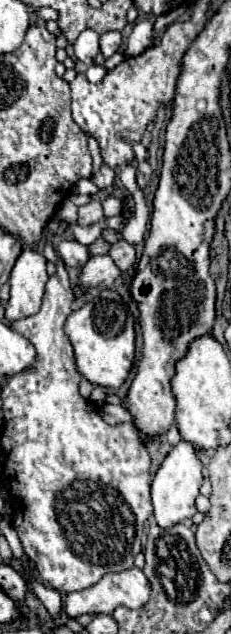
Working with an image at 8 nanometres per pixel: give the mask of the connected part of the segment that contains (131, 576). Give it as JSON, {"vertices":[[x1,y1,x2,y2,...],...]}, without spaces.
{"vertices":[[136,566,120,572,120,574,106,574,102,576,94,586,84,588,80,592,70,592,66,596,64,602,64,612,70,618,82,616,82,614,112,614,118,606,126,606,126,608,142,608,142,604,146,604,146,600,150,600,150,582,146,580,144,572]]}

